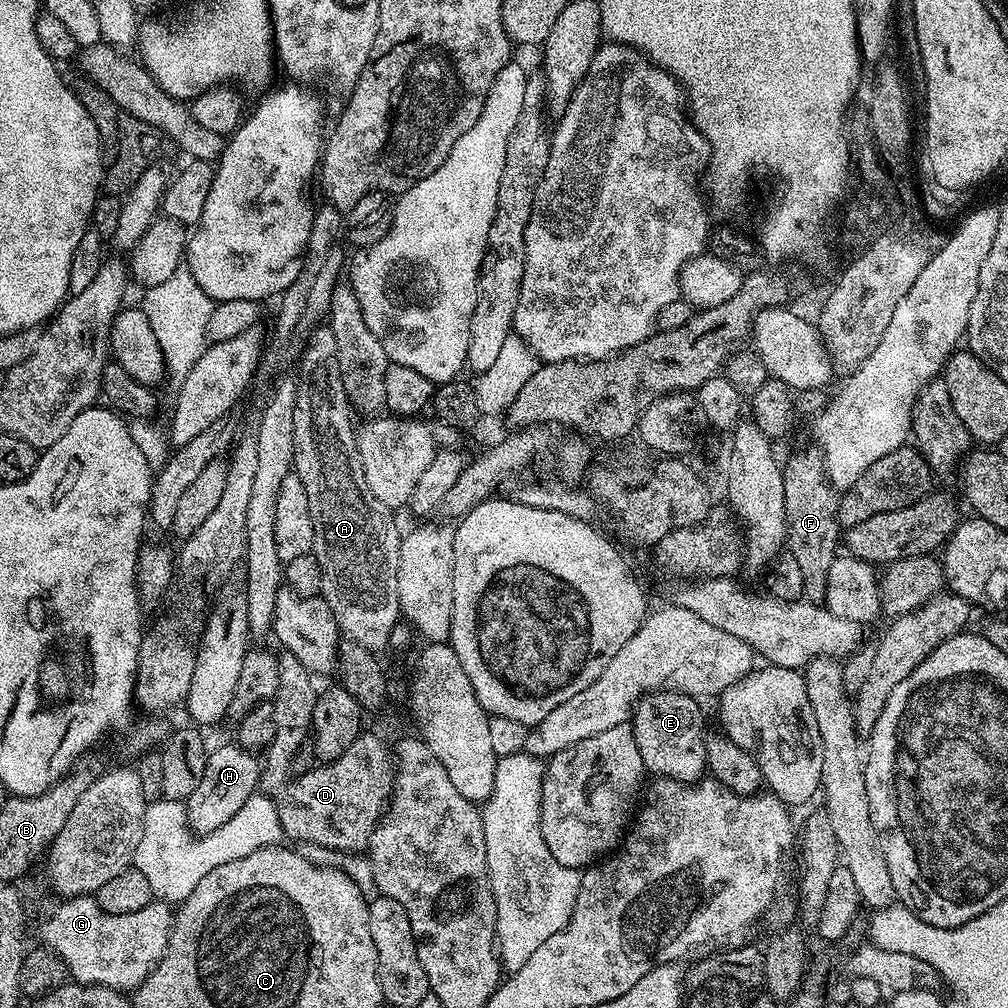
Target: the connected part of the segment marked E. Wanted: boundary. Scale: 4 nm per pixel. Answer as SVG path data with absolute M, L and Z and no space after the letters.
M671 690L649 692L636 701L630 725L644 767L653 777L695 784L705 775L708 767L704 741L706 727L700 704L701 701L695 696Z

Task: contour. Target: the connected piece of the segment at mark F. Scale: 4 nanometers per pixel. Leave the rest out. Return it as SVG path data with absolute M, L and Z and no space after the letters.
M815 446L800 448L782 464L784 473L784 505L786 506L786 551L794 554L798 570L802 570L803 599L811 604L824 604L827 594L827 575L831 563L838 555L837 544L842 538L842 525L838 519L840 496L828 481L824 469L824 455Z

